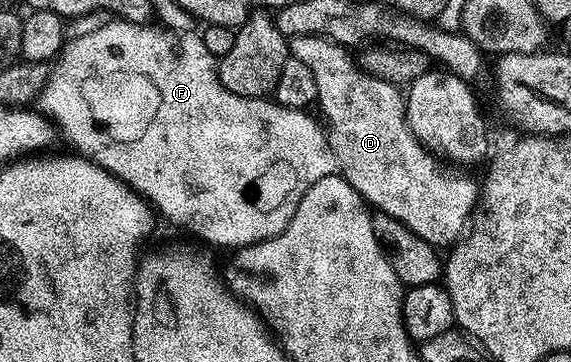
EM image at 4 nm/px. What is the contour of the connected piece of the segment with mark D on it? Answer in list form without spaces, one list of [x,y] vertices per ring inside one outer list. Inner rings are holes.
[[[320,34],[291,38],[288,41],[288,51],[314,74],[314,84],[318,86],[315,104],[324,112],[323,120],[332,136],[336,164],[350,187],[354,187],[354,191],[358,191],[369,206],[377,205],[375,208],[379,212],[398,219],[403,225],[410,227],[414,235],[426,239],[426,243],[437,247],[451,246],[469,224],[478,200],[478,185],[468,177],[447,177],[436,166],[437,160],[410,131],[404,114],[405,94],[390,82],[383,82],[372,74],[364,73],[345,46]]]

